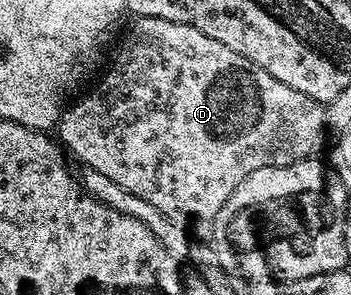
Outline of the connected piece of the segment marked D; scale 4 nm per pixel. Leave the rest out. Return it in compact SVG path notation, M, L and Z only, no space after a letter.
M136 18L133 23L132 31L121 40L120 51L117 52L112 67L105 72L104 79L85 98L77 97L61 114L58 123L59 141L63 149L73 159L76 157L80 164L94 168L94 172L102 172L102 176L110 176L110 180L122 184L126 192L134 192L134 196L142 196L142 200L154 204L154 208L158 208L158 212L162 212L166 220L174 220L174 224L191 232L197 239L207 239L211 235L212 225L218 212L222 212L222 204L230 200L230 192L234 192L234 188L238 188L238 184L242 184L242 180L246 180L250 172L258 168L294 164L301 158L309 157L315 151L312 149L315 148L320 133L323 135L326 130L324 106L310 96L298 92L298 88L290 88L290 84L282 84L282 80L274 80L274 76L270 76L266 68L258 68L258 64L246 60L246 56L238 56L238 52L226 48L226 44L218 44L218 40L210 40L210 36L198 32L198 28L190 24L178 24L174 20L161 18Z

